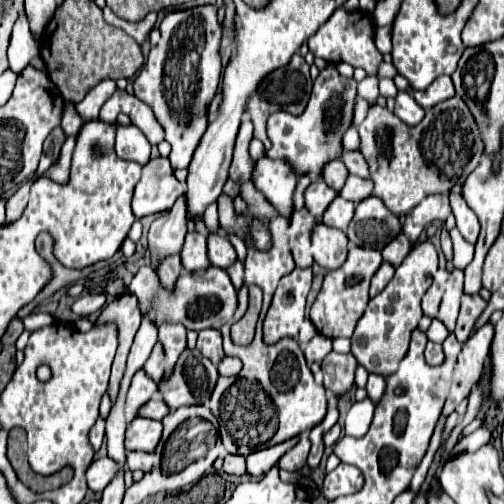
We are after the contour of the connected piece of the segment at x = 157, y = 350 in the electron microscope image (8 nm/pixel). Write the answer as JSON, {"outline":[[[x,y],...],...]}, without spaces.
{"outline":[[[157,343],[157,345],[153,347],[151,357],[147,359],[147,363],[145,363],[143,369],[147,371],[147,375],[149,375],[151,379],[155,379],[155,381],[161,379],[161,375],[165,373],[165,353],[163,353],[161,343]]]}

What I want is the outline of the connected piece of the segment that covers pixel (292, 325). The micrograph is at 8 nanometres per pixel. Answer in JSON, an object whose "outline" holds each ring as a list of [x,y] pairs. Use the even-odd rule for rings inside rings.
{"outline":[[[295,267],[289,275],[281,277],[273,295],[273,303],[263,323],[263,337],[275,343],[281,337],[297,337],[305,319],[305,297],[311,289],[311,269]]]}

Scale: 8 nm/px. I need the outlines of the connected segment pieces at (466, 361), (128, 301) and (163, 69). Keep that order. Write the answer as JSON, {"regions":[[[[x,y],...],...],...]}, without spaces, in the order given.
{"regions":[[[[487,323],[473,335],[473,339],[469,339],[463,345],[453,371],[453,385],[441,411],[443,417],[449,417],[457,409],[457,405],[469,395],[471,387],[477,385],[477,381],[481,379],[481,371],[489,355],[491,339],[493,339],[493,325]]],[[[131,293],[115,297],[103,309],[103,313],[99,315],[97,321],[115,321],[119,327],[119,349],[117,349],[117,355],[113,361],[113,371],[111,371],[111,381],[109,381],[109,395],[111,395],[111,401],[115,401],[119,381],[125,371],[125,361],[127,361],[129,349],[131,349],[133,337],[141,323],[141,311],[139,311],[137,299]]],[[[213,5],[195,7],[187,11],[167,13],[161,23],[161,41],[151,49],[147,63],[135,77],[135,97],[147,103],[157,115],[165,131],[165,141],[171,145],[171,167],[185,169],[207,129],[207,105],[217,93],[221,79],[221,25]]]]}

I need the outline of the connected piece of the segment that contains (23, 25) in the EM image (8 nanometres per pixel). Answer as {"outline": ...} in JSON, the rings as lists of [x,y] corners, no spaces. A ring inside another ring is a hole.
{"outline":[[[21,11],[17,25],[13,25],[13,33],[11,33],[9,69],[15,71],[15,73],[21,73],[35,55],[39,55],[39,43],[33,41],[31,31],[29,31],[27,13]]]}

